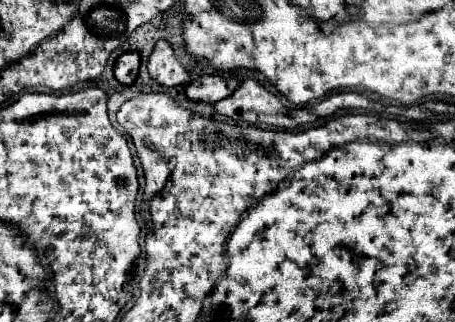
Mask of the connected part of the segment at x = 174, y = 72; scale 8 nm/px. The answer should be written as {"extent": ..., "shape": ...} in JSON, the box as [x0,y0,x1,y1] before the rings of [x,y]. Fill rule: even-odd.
{"extent":[147,41,189,87],"shape":[[[157,41],[155,49],[147,61],[149,75],[163,87],[177,87],[189,81],[189,73],[177,61],[171,45],[167,41]]]}

